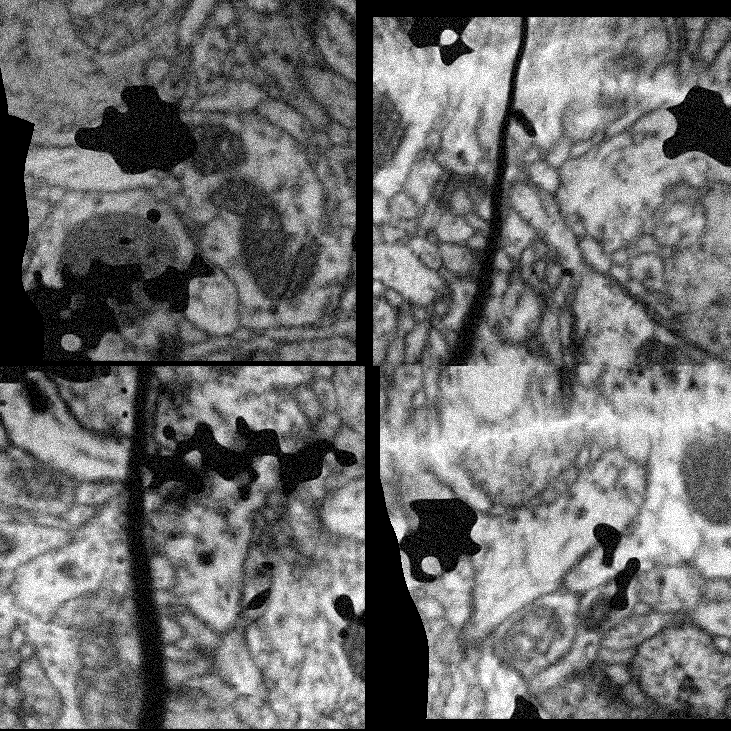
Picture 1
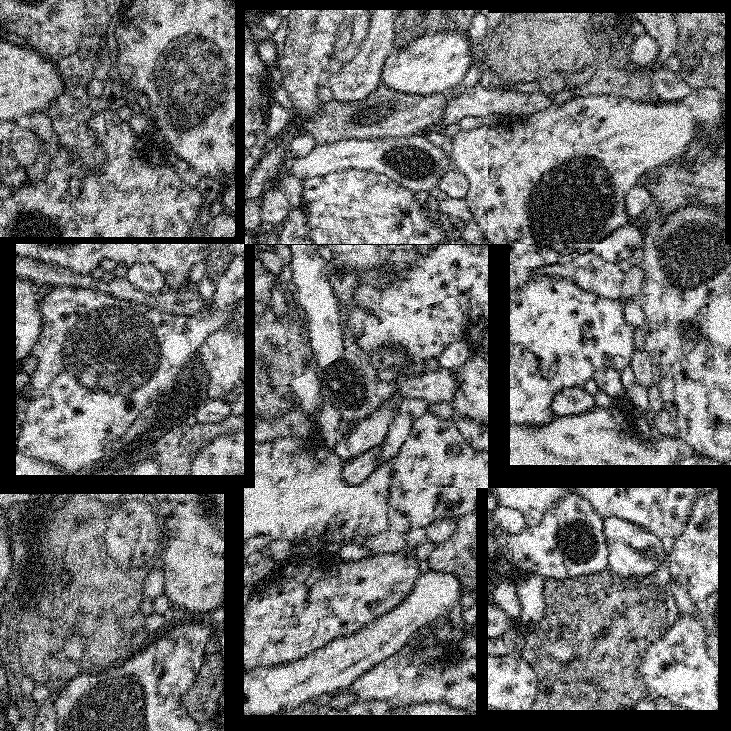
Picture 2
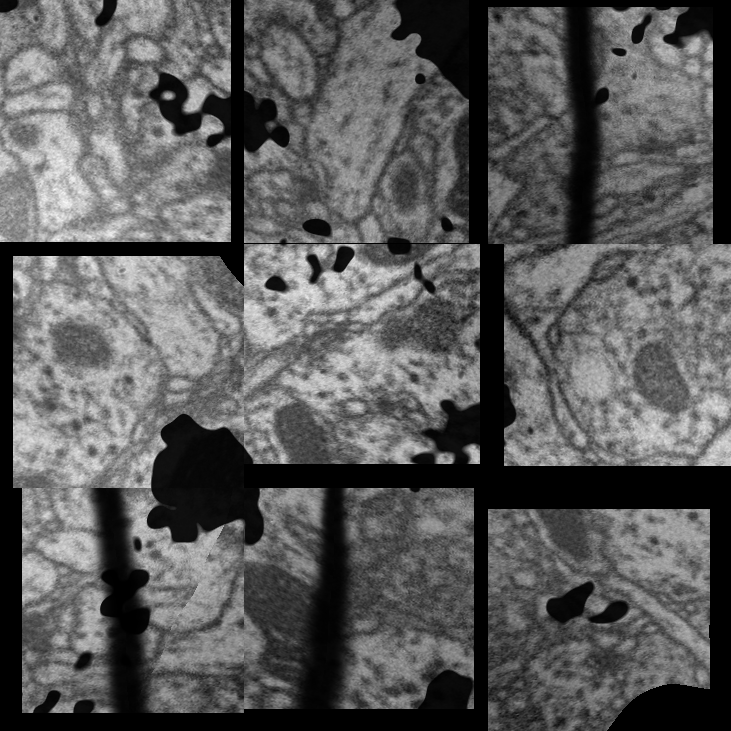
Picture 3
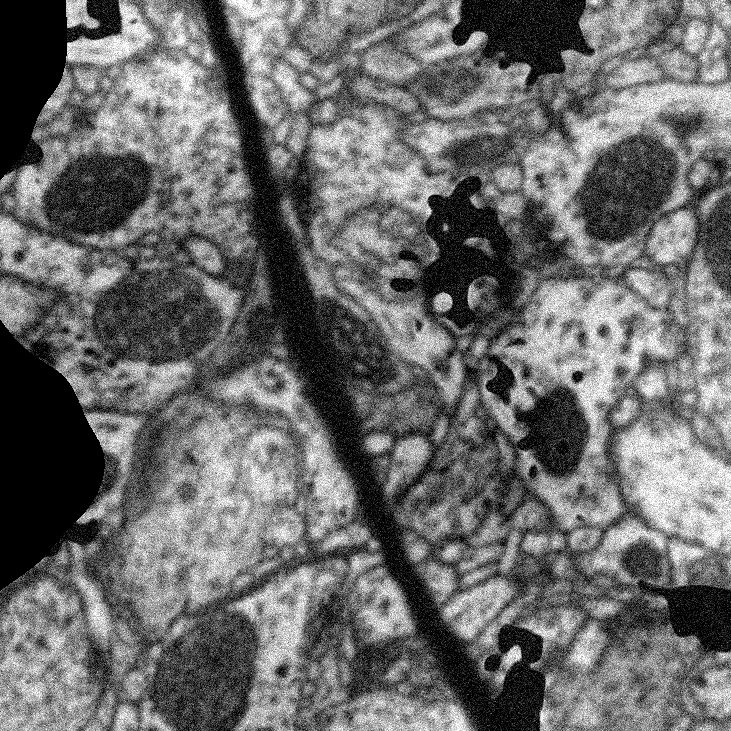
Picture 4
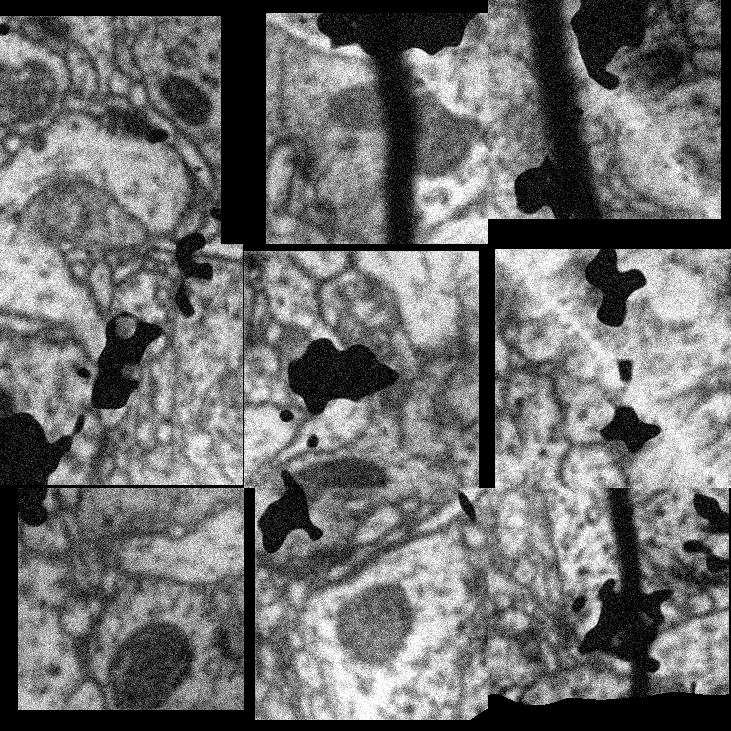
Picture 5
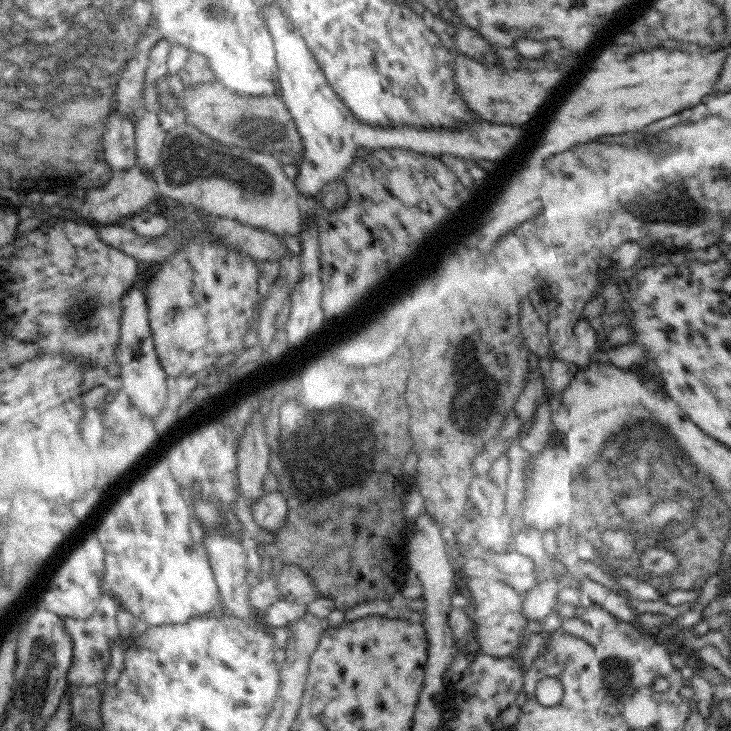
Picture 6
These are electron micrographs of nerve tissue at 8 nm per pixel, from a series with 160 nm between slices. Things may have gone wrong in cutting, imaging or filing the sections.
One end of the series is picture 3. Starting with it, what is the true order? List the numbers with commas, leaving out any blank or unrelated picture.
3, 6, 5, 1, 4, 2

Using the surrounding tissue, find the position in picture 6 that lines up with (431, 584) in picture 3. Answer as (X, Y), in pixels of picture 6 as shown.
(647, 440)

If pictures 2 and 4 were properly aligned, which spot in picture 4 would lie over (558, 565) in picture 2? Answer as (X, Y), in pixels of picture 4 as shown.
(606, 583)

